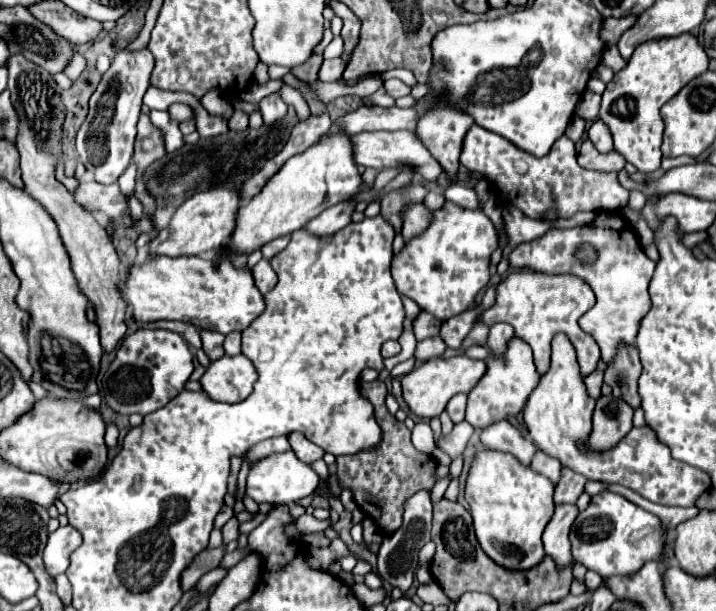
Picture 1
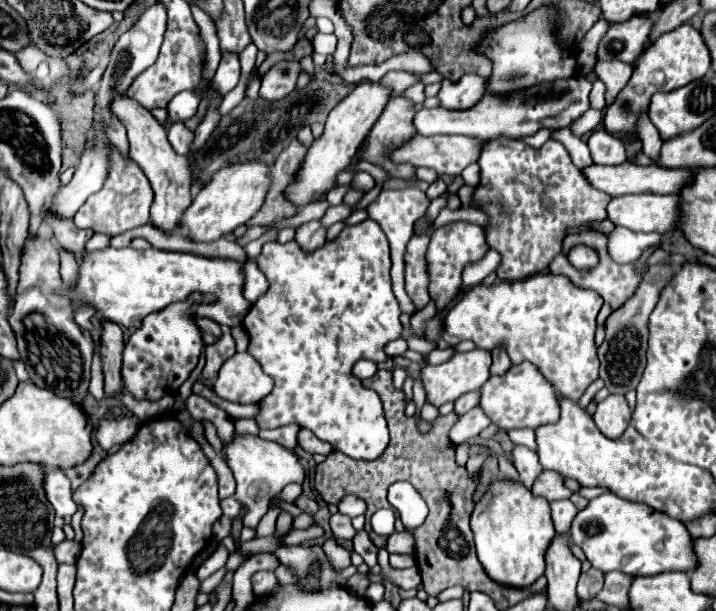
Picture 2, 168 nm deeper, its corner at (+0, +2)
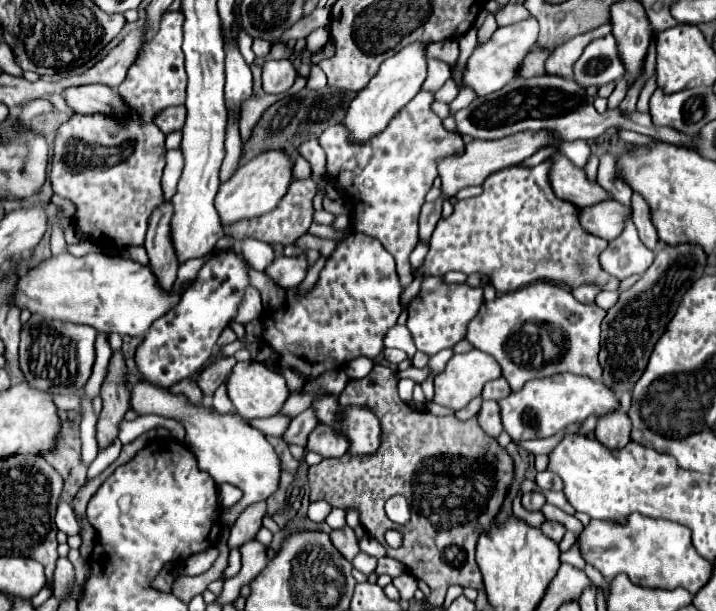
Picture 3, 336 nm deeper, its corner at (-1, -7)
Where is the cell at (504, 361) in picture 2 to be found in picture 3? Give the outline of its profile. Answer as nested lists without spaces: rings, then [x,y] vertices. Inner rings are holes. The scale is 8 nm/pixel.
[[[501,378],[501,380],[491,380],[489,384],[485,384],[485,388],[481,392],[481,398],[483,400],[501,400],[509,394],[511,394],[509,384],[505,382],[505,378]]]

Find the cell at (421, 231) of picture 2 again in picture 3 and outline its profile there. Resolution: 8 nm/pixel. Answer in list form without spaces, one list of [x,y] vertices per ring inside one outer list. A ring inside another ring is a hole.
[[[541,162],[539,166],[535,168],[505,168],[505,172],[495,172],[493,176],[489,176],[489,180],[485,180],[483,184],[483,194],[477,196],[477,198],[469,198],[469,200],[459,200],[455,204],[455,210],[449,218],[441,218],[437,222],[437,228],[433,232],[433,238],[431,238],[431,246],[429,246],[429,254],[425,258],[425,264],[421,266],[419,272],[423,272],[425,276],[445,276],[447,272],[451,270],[459,270],[459,272],[465,272],[465,274],[485,274],[489,278],[489,282],[493,282],[493,286],[497,288],[499,294],[505,294],[505,292],[515,292],[527,284],[533,284],[533,282],[553,282],[553,284],[563,284],[567,288],[577,288],[581,284],[595,284],[599,286],[601,290],[617,290],[619,286],[619,280],[613,278],[611,274],[607,274],[601,264],[599,264],[599,254],[607,248],[607,242],[601,240],[599,236],[593,236],[589,232],[585,232],[577,220],[577,206],[565,202],[565,200],[557,200],[557,196],[553,196],[553,190],[549,188],[549,162]]]

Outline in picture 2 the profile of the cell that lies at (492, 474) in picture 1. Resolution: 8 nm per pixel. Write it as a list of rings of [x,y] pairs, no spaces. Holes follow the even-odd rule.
[[[494,479],[472,511],[472,531],[480,563],[490,579],[500,585],[528,587],[544,575],[544,551],[556,535],[550,503],[532,495],[528,487],[512,479]]]

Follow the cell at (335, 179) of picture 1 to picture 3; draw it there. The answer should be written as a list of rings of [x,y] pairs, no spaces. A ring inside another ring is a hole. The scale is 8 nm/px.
[[[413,42],[405,46],[395,56],[387,58],[379,72],[371,78],[371,82],[357,94],[353,104],[349,106],[349,112],[345,116],[345,124],[351,132],[353,142],[365,142],[373,138],[377,132],[383,132],[389,124],[389,120],[421,90],[425,78],[427,78],[427,46],[429,42]]]

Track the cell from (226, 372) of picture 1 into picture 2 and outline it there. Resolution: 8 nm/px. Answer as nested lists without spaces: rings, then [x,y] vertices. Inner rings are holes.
[[[234,353],[226,359],[212,385],[218,397],[236,403],[258,403],[272,387],[272,379],[250,353]]]

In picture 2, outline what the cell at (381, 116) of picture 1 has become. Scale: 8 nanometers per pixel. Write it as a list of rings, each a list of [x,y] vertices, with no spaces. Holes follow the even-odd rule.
[[[576,75],[572,79],[542,83],[542,87],[530,87],[528,91],[518,91],[508,99],[496,99],[494,95],[486,93],[482,101],[468,111],[448,111],[442,107],[420,109],[416,111],[412,125],[420,135],[466,135],[478,139],[492,139],[504,135],[510,139],[518,139],[536,133],[536,129],[540,127],[548,129],[568,127],[586,109],[590,109],[588,95],[590,95],[590,81],[586,81],[582,75]]]

